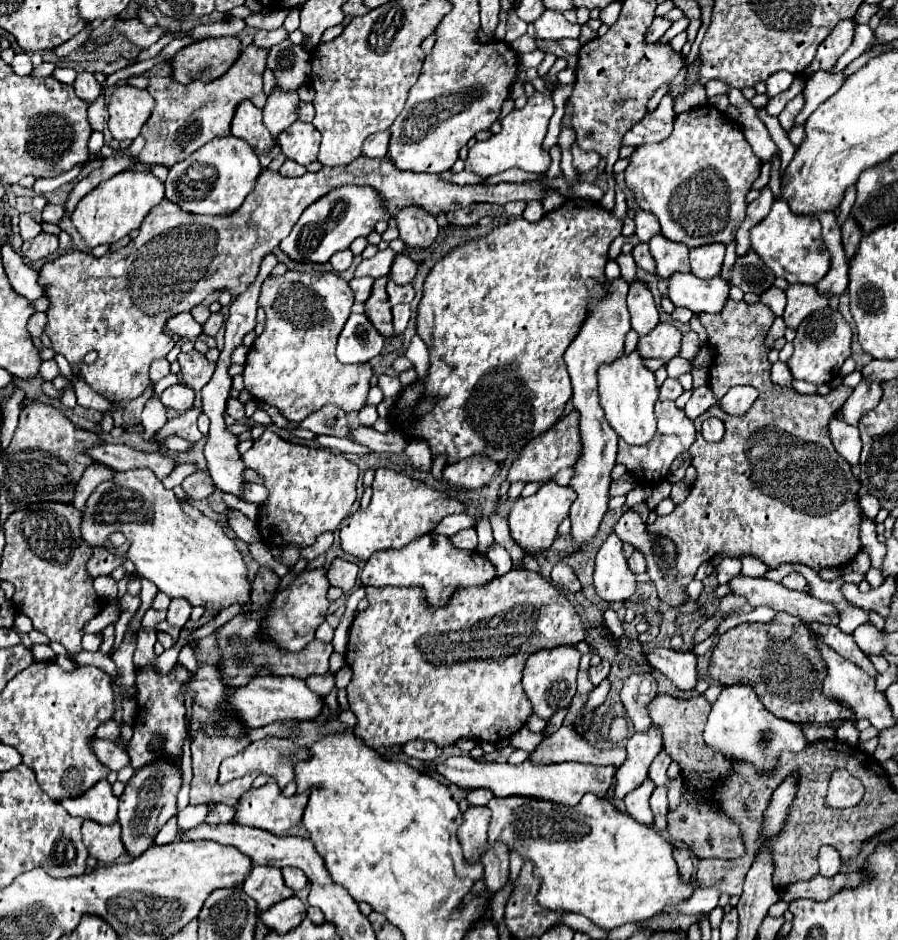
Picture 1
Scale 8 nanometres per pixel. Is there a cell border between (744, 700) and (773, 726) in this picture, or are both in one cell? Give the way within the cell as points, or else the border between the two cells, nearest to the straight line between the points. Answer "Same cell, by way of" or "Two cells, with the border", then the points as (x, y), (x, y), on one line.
Same cell, by way of (750, 725)

